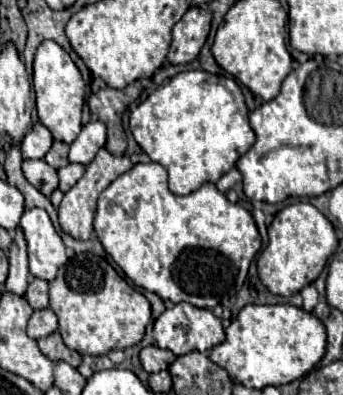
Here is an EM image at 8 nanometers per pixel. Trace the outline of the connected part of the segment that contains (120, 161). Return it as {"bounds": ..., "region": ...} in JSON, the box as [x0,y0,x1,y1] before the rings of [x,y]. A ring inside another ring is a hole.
{"bounds":[59,149,131,241],"region":[[[101,149],[95,155],[95,159],[87,165],[85,175],[65,193],[65,197],[63,197],[61,205],[59,205],[59,225],[61,225],[61,229],[65,233],[69,233],[73,239],[87,241],[91,237],[91,233],[93,233],[93,215],[95,215],[95,207],[97,207],[97,199],[99,199],[101,191],[129,169],[131,169],[129,157],[125,157],[125,155],[115,157],[107,149]]]}

